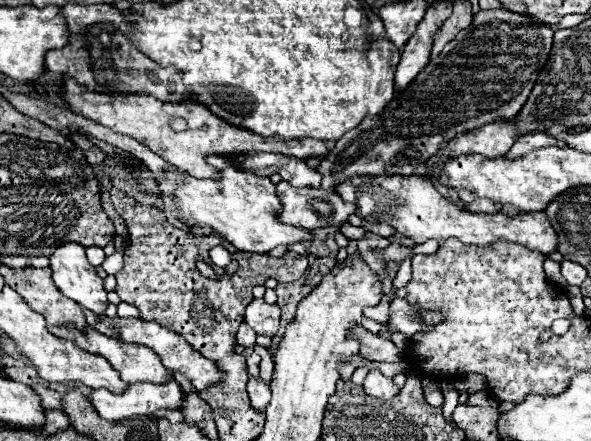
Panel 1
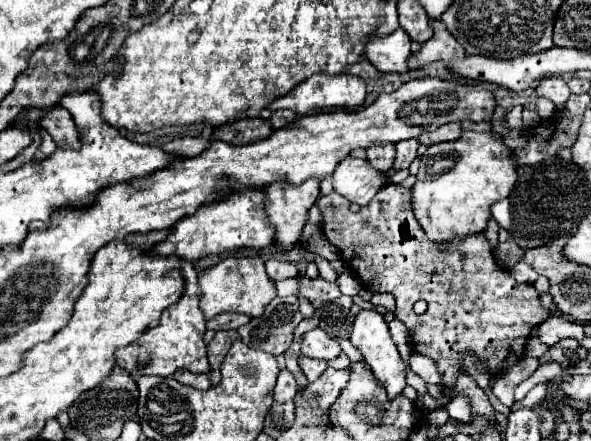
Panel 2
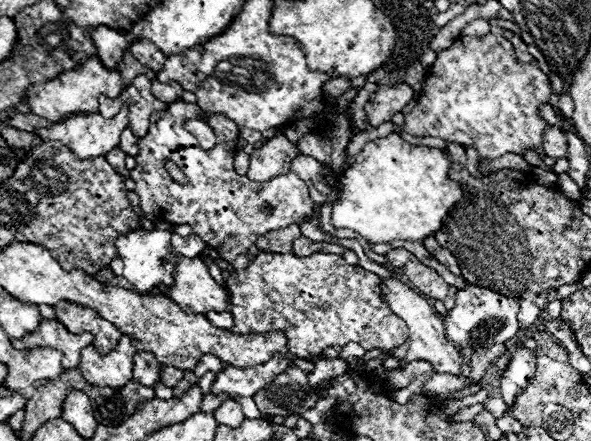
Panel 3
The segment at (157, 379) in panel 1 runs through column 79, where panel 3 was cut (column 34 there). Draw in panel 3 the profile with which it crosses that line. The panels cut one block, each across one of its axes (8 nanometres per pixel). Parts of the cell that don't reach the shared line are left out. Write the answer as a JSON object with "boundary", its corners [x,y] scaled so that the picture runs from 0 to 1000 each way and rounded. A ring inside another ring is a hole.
{"boundary":[[[71,721],[64,744],[41,766],[17,766],[24,789],[61,789],[61,785],[85,785],[108,803],[105,834],[125,834],[135,825],[135,798],[142,785],[152,785],[159,776],[156,753],[142,757],[122,757],[115,753],[102,730]]]}

